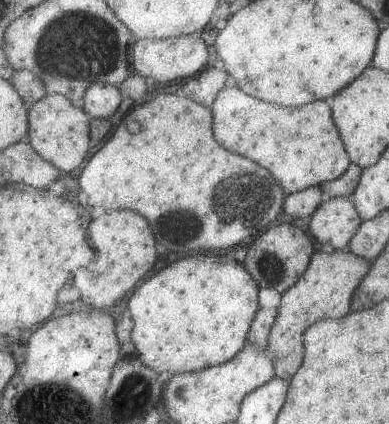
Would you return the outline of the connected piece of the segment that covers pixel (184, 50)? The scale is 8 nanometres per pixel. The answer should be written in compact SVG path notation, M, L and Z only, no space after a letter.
M200 34L184 35L177 38L139 38L132 45L131 60L137 73L158 83L172 83L176 79L188 79L209 67L211 57L208 45Z

